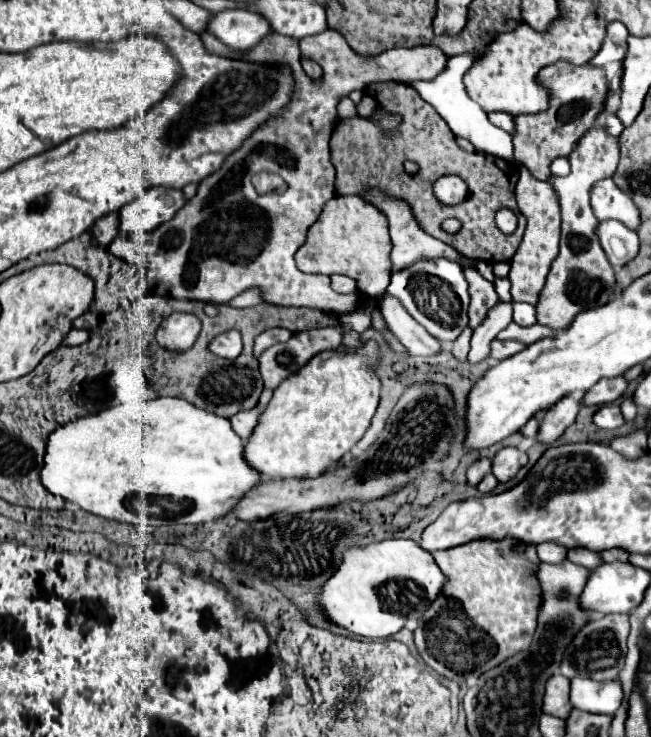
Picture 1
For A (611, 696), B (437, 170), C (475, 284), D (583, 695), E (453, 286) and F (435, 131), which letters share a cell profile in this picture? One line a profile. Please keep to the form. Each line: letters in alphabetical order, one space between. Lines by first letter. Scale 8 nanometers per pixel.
A D
B F
C
E

